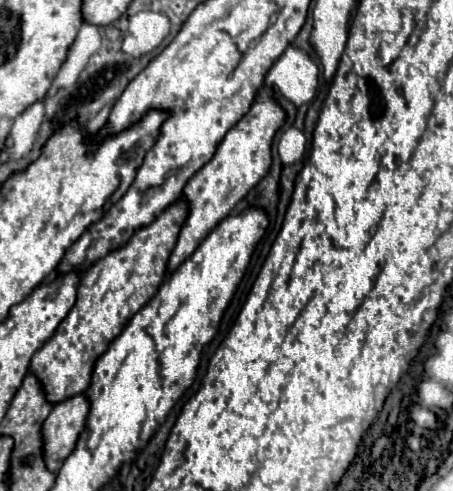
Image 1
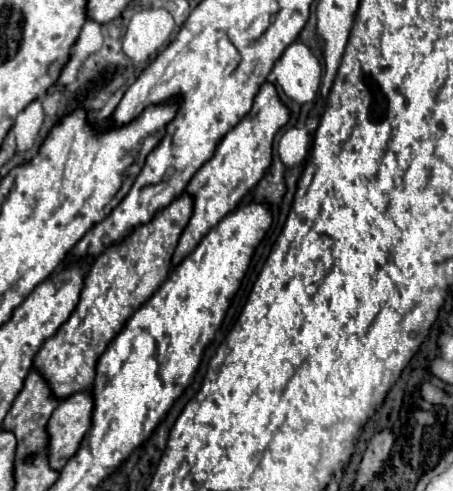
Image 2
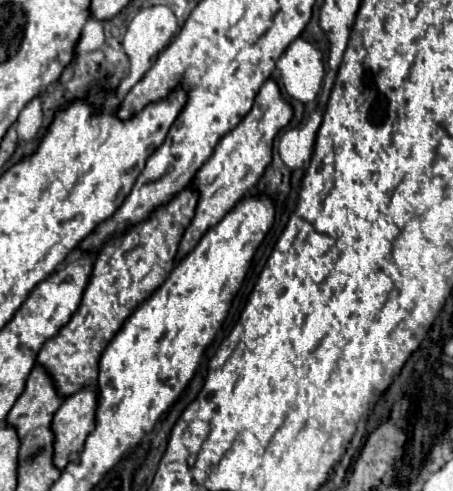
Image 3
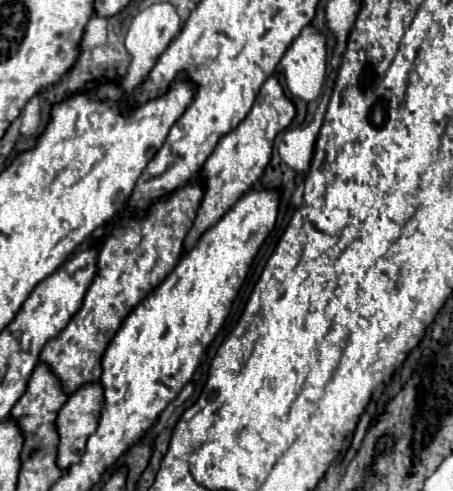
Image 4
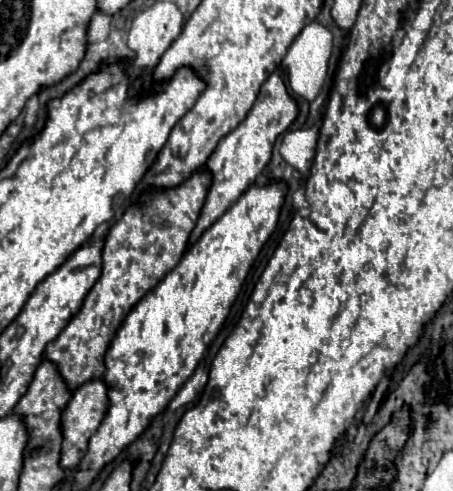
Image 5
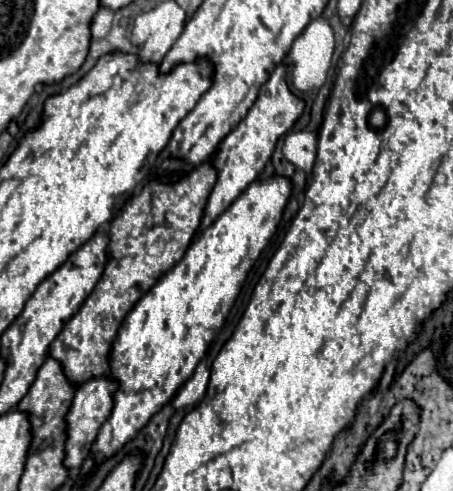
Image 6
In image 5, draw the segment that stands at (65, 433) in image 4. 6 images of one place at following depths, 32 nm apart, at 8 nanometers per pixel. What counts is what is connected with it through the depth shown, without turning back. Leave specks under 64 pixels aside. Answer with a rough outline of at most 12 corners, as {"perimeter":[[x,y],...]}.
{"perimeter":[[102,380],[82,384],[62,410],[60,466],[72,470],[108,408]]}

